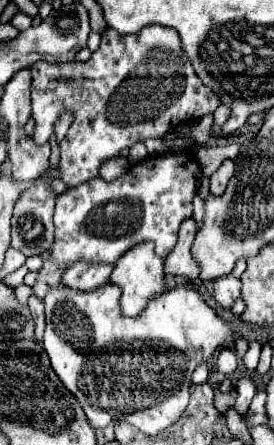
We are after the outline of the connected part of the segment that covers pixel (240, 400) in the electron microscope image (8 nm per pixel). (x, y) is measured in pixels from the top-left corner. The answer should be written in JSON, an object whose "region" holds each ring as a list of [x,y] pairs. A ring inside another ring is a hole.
{"region":[[[241,379],[241,381],[239,381],[239,385],[237,385],[239,397],[237,397],[237,403],[235,403],[235,411],[237,411],[241,417],[247,415],[247,409],[249,409],[249,403],[251,403],[255,391],[257,391],[257,389],[255,389],[255,385],[253,385],[249,379]]]}

